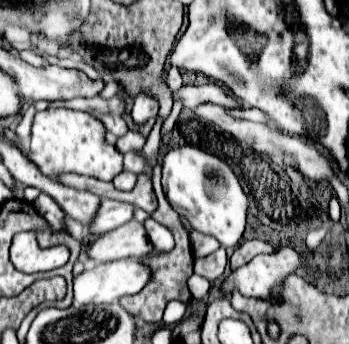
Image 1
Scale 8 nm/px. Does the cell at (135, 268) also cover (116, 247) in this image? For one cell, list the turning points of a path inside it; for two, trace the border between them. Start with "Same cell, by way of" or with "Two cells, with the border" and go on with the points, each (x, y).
Two cells, with the border (94, 264), (115, 261), (126, 257), (145, 259)

